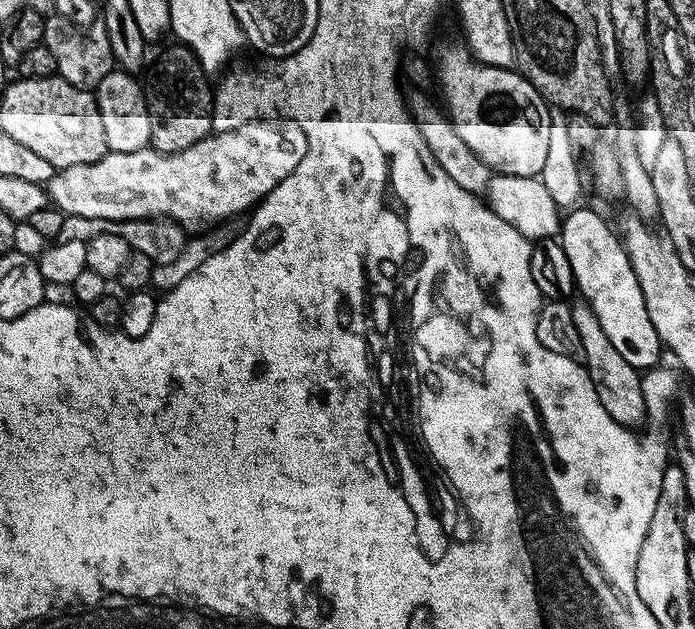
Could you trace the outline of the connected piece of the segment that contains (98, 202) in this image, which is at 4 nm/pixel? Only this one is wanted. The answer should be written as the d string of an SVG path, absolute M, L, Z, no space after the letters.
M265 118L250 120L247 124L239 124L225 132L213 131L211 136L202 138L202 142L194 142L194 146L181 152L157 152L151 146L137 152L108 152L98 162L57 170L49 178L46 191L51 207L57 208L65 216L80 216L89 222L147 222L153 218L163 218L174 221L185 230L200 230L255 209L264 197L277 191L281 187L279 184L283 185L288 176L303 165L305 158L306 134L302 134L297 124Z

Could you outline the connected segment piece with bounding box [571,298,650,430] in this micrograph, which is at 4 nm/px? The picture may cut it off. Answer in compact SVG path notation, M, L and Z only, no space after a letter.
M582 298L571 301L572 313L574 314L574 328L578 330L580 338L580 349L582 351L582 363L588 369L588 376L594 382L598 402L606 406L606 414L614 418L623 428L639 429L639 424L644 417L649 415L644 401L644 381L641 373L622 354L618 354L614 342L606 335L606 330L602 330L602 322L598 322L598 314L594 314L591 306Z

